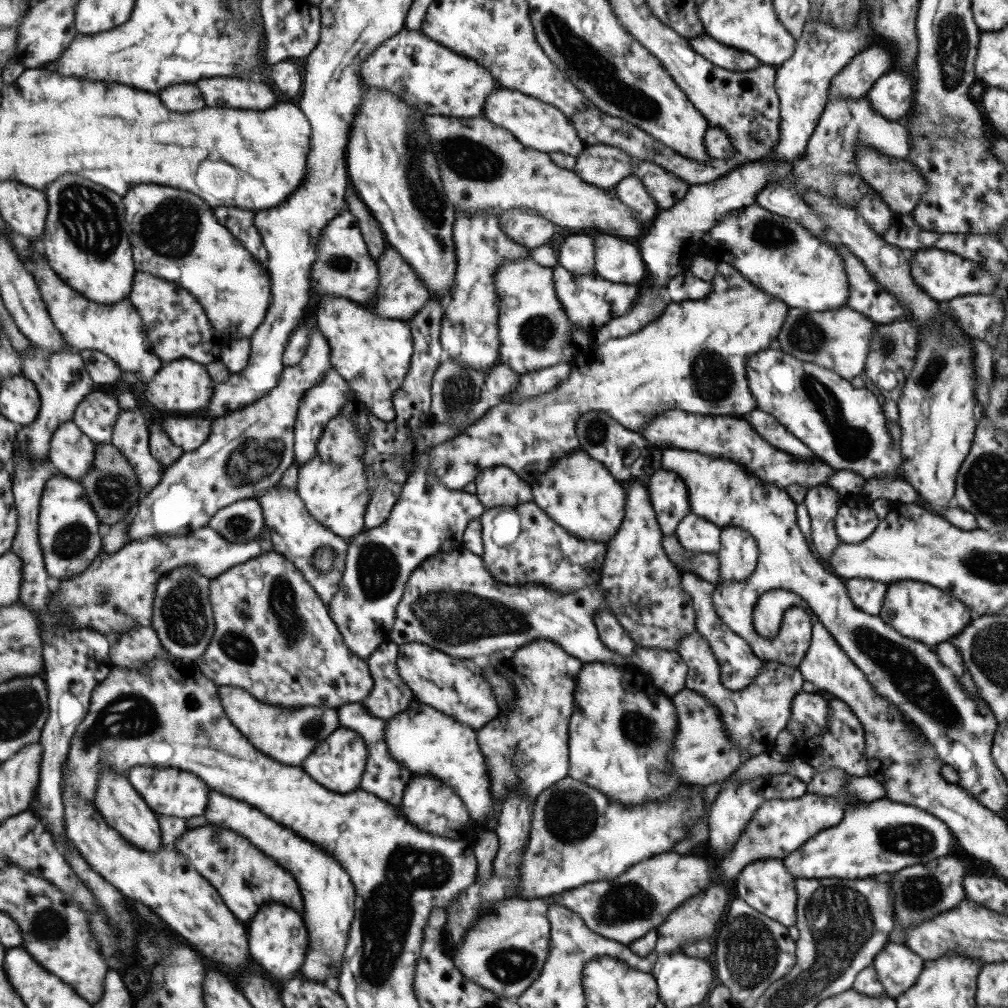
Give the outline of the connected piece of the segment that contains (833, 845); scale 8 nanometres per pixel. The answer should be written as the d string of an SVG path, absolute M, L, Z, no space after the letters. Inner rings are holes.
M883 798L845 808L842 819L834 827L815 833L799 849L784 857L781 864L791 878L874 878L948 856L953 844L953 835L937 817L920 808Z

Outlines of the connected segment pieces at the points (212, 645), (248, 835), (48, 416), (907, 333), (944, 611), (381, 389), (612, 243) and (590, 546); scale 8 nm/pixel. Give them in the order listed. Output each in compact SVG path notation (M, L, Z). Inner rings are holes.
M267 551L259 556L254 556L238 565L233 565L225 572L218 574L210 580L208 599L214 618L214 631L209 640L209 645L203 654L193 662L207 680L214 682L217 686L235 686L249 692L257 700L283 708L299 708L303 706L317 706L323 708L336 708L341 705L362 701L372 689L374 679L372 678L366 660L359 658L356 654L348 651L343 644L343 637L337 630L335 623L328 613L328 606L316 595L310 584L302 577L302 574L294 567L294 564L275 551Z
M209 791L204 816L209 823L244 836L249 844L270 857L295 879L303 903L302 922L307 931L306 955L297 976L305 981L329 985L330 990L336 991L335 975L340 972L348 930L354 914L355 891L345 869L331 857L331 853L325 853L325 850L319 849L309 840L297 836L292 830L240 800Z
M30 344L30 346L29 353L19 351L18 355L21 359L22 376L35 386L39 396L39 411L29 427L19 427L16 430L15 440L17 440L18 450L22 454L28 454L32 460L44 460L44 458L48 458L51 433L55 432L62 422L72 420L75 408L87 394L95 390L96 385L89 379L88 373L83 367L79 350L67 344L58 352L43 350L35 344Z
M893 321L887 324L874 323L874 331L871 331L870 334L870 347L868 348L866 356L863 375L874 385L875 392L880 397L880 400L889 399L893 401L893 403L897 403L897 399L899 399L899 395L901 395L903 381L905 381L905 377L909 375L909 370L913 367L917 351L918 336L914 323L907 321ZM886 370L891 372L897 380L897 386L891 388L891 390L883 390L877 385L877 375Z
M902 580L886 585L878 617L901 636L933 647L949 641L957 630L961 632L974 615L962 602L955 600L955 597L930 584Z
M318 296L315 313L313 315L317 330L323 335L330 348L331 367L337 375L347 384L358 403L364 405L367 412L375 418L389 422L394 417L391 397L397 388L401 387L403 377L409 369L411 358L412 338L406 321L383 318L367 311L363 305L347 300L341 296Z
M595 236L594 274L615 284L640 285L646 265L633 242L613 236Z
M532 501L518 507L486 509L480 520L483 568L497 584L537 583L556 592L574 592L600 579L606 543L577 540Z

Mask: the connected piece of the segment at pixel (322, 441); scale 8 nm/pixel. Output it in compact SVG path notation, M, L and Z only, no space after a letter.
M336 415L323 428L314 455L306 463L298 465L294 491L307 513L329 532L347 540L365 528L364 514L369 502L362 463L365 441L357 433L353 420Z

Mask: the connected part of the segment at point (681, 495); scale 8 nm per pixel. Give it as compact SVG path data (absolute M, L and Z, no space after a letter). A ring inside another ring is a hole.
M659 469L646 478L651 509L663 535L674 535L677 523L691 513L683 481L671 471Z

